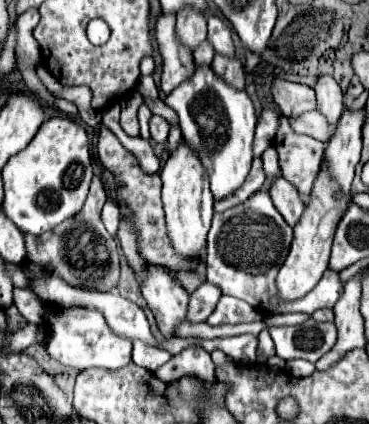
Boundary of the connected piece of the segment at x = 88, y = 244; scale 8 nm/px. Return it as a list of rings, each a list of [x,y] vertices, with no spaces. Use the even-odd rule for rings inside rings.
[[[94,176],[88,198],[84,202],[84,208],[58,224],[54,230],[34,236],[24,234],[26,240],[26,264],[38,264],[38,266],[50,266],[52,272],[62,278],[66,284],[82,288],[82,290],[98,290],[108,292],[118,286],[120,280],[120,256],[118,246],[114,238],[108,234],[108,230],[102,224],[100,212],[106,202],[106,192],[98,176]]]

